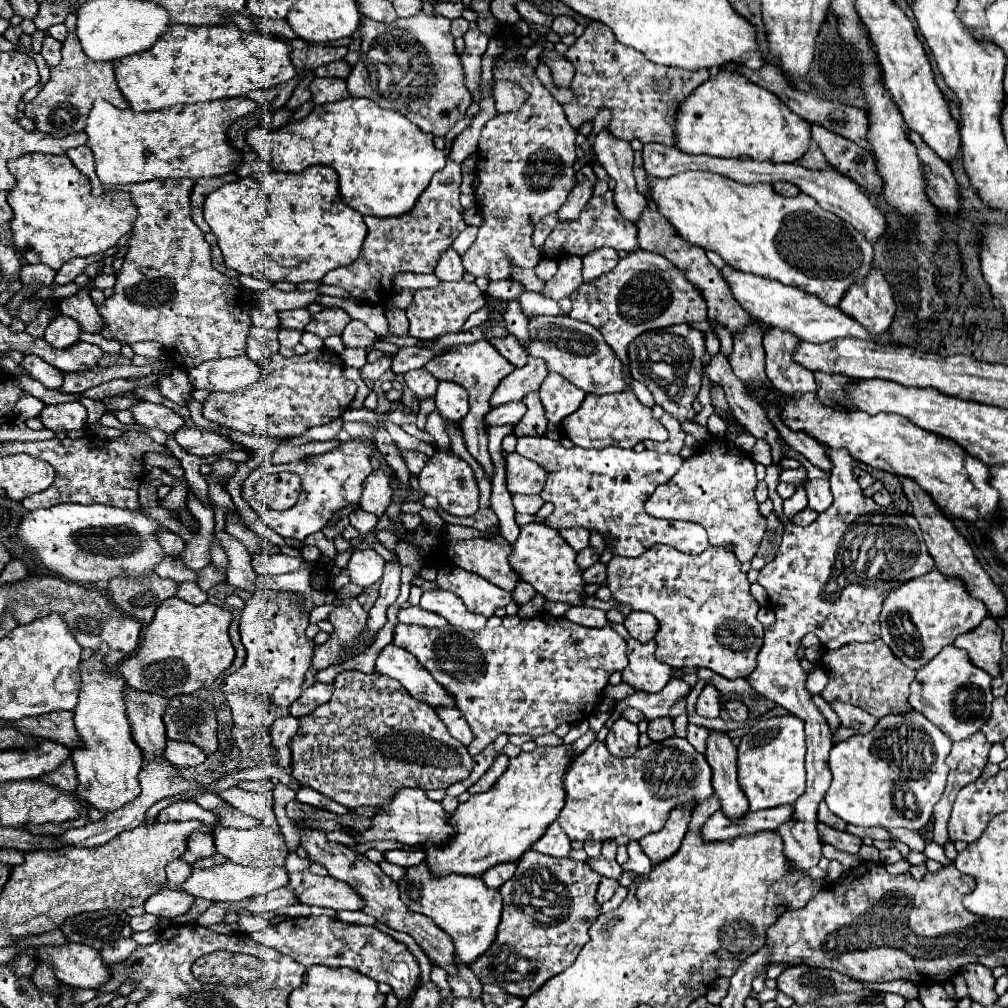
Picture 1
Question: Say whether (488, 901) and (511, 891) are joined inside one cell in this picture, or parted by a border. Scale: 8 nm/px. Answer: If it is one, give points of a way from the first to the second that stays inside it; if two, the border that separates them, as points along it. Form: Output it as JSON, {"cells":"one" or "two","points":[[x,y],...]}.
{"cells":"two","points":[[469,965],[472,961],[476,961],[496,940],[503,909],[503,897],[498,889]]}

